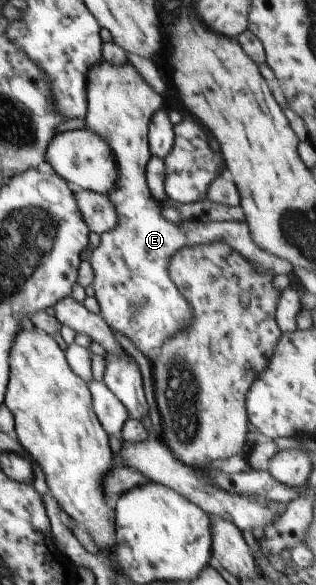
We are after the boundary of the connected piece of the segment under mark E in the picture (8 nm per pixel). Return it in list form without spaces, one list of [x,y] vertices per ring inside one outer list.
[[[101,59],[95,66],[92,66],[86,74],[86,99],[86,128],[107,140],[120,170],[116,189],[107,195],[115,207],[118,222],[112,231],[100,236],[99,246],[90,252],[88,258],[94,270],[92,286],[95,290],[95,298],[100,304],[100,314],[111,330],[128,336],[147,358],[152,358],[168,338],[171,338],[178,330],[184,329],[191,322],[193,311],[185,297],[181,296],[168,271],[170,258],[175,254],[175,251],[186,246],[225,241],[247,260],[250,260],[259,270],[269,271],[273,276],[292,273],[294,266],[288,260],[259,248],[254,243],[246,222],[199,223],[198,221],[185,221],[181,222],[183,226],[180,228],[178,224],[163,219],[161,208],[150,195],[145,176],[145,165],[152,155],[148,143],[148,126],[151,117],[162,108],[163,98],[154,88],[151,88],[151,85],[128,60],[126,63],[114,65]]]

